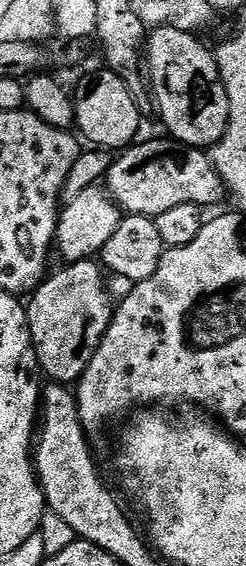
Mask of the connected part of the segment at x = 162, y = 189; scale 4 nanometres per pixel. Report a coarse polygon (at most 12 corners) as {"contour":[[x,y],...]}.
{"contour":[[133,143],[106,191],[125,213],[158,217],[216,204],[226,185],[207,151]]}

